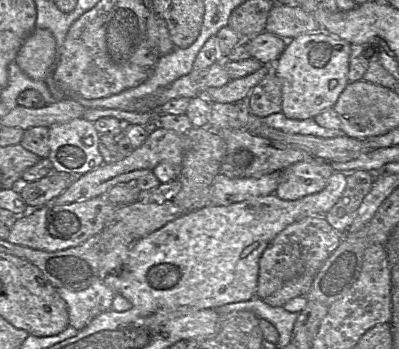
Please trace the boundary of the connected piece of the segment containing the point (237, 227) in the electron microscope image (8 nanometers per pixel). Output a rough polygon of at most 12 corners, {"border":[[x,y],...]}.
{"border":[[346,188],[185,212],[130,246],[103,282],[132,307],[256,296],[279,232]]}

